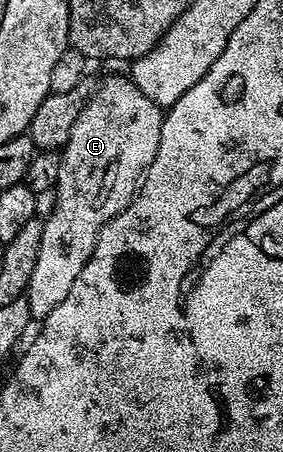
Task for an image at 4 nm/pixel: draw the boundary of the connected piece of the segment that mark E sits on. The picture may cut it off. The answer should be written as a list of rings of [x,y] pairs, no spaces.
[[[127,75],[108,76],[99,85],[84,104],[78,114],[78,122],[70,130],[70,138],[60,152],[58,166],[58,182],[54,189],[56,205],[49,216],[43,217],[41,244],[38,246],[38,258],[34,265],[34,274],[30,277],[27,288],[29,314],[36,322],[43,321],[45,316],[70,294],[70,286],[74,286],[74,278],[82,274],[82,266],[90,258],[96,245],[98,234],[106,222],[113,220],[136,197],[136,190],[150,162],[154,162],[154,154],[158,154],[158,138],[162,138],[162,122],[164,112],[157,104],[150,102],[142,90]]]

